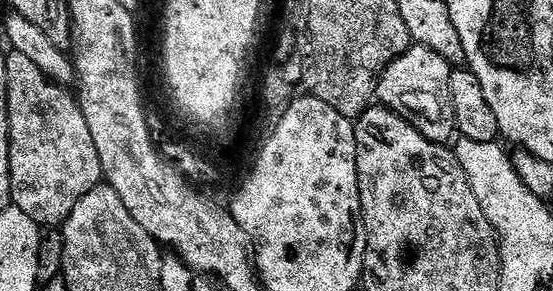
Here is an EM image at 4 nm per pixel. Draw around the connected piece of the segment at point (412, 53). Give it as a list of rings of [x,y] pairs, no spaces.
[[[413,44],[398,59],[394,59],[380,76],[376,85],[375,100],[383,108],[392,109],[406,123],[410,123],[426,139],[448,143],[456,133],[454,99],[450,99],[450,75],[453,66],[430,47]]]

